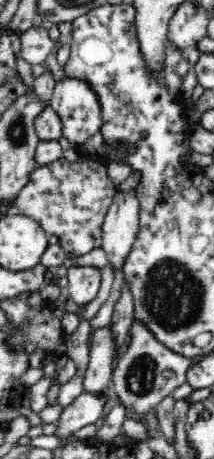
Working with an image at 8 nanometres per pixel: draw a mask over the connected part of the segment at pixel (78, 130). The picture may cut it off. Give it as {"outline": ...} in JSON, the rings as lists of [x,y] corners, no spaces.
{"outline":[[[60,78],[55,84],[52,98],[48,106],[55,110],[62,121],[62,134],[66,140],[73,145],[82,144],[84,140],[101,130],[103,118],[101,117],[101,104],[96,91],[89,85],[89,82],[81,78]]]}

